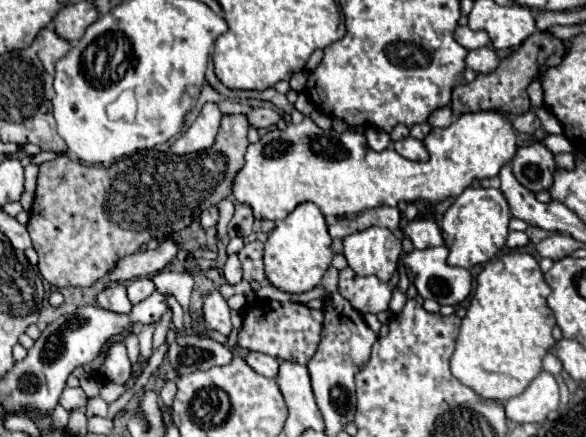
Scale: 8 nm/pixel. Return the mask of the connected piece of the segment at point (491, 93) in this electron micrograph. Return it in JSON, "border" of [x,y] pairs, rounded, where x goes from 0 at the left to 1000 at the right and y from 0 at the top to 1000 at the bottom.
{"border":[[[916,73],[903,82],[892,105],[869,133],[855,137],[845,165],[817,169],[811,188],[776,197],[770,224],[770,252],[776,265],[794,256],[817,256],[817,252],[855,252],[869,265],[899,256],[899,197],[916,178],[916,165],[930,165],[933,151],[951,151],[964,124],[964,101],[954,87],[944,87],[933,73]]]}

